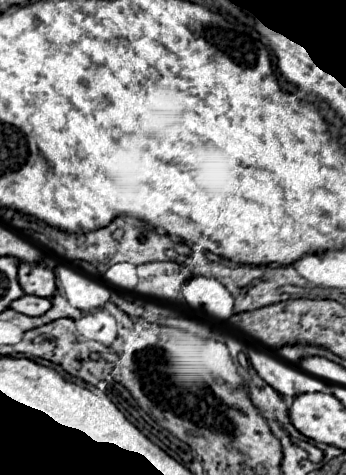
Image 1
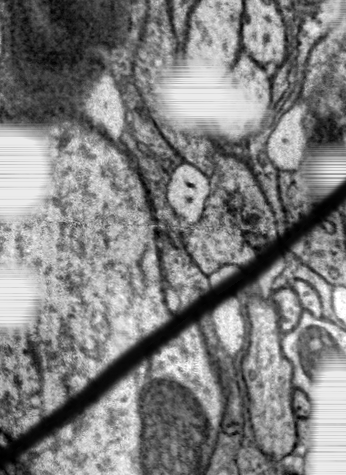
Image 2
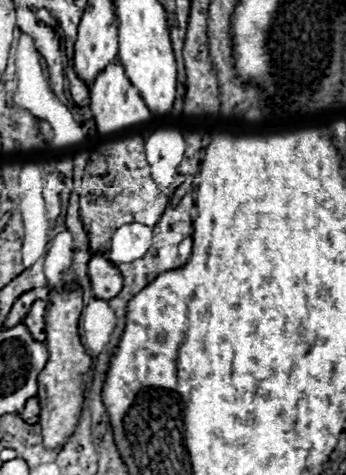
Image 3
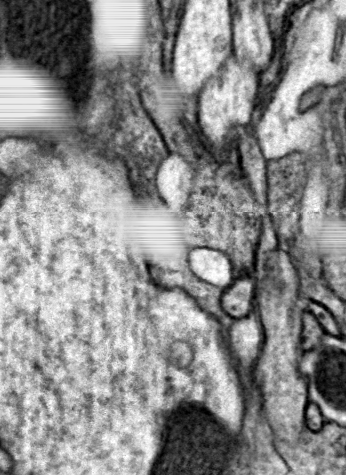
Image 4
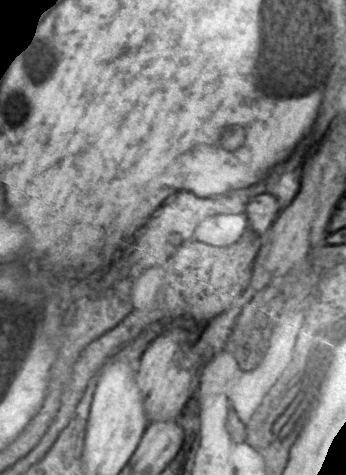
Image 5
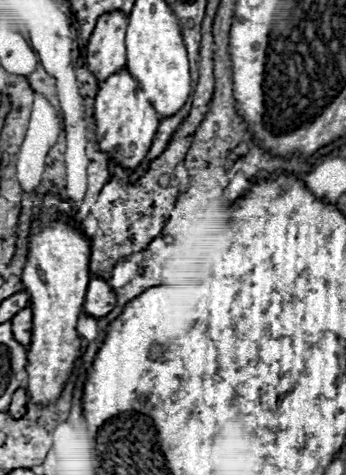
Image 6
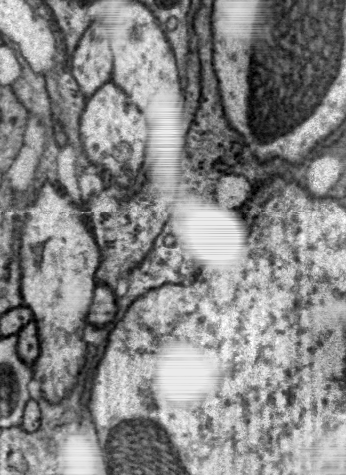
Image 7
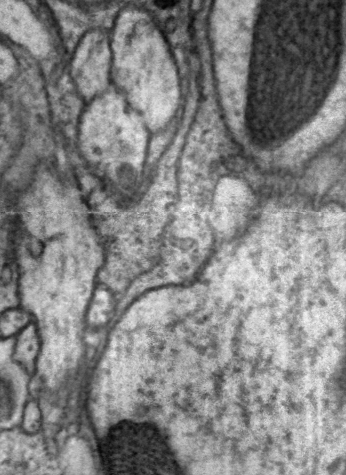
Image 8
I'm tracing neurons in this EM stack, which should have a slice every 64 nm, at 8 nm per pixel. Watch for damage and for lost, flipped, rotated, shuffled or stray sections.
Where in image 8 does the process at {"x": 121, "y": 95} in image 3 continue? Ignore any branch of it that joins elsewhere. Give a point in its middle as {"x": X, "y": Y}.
{"x": 112, "y": 138}

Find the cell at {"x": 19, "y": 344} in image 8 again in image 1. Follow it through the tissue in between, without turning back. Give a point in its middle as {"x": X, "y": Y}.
{"x": 37, "y": 279}

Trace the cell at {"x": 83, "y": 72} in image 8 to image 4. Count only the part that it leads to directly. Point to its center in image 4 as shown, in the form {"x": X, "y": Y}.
{"x": 252, "y": 38}

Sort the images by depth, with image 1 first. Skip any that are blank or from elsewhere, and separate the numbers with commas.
1, 2, 3, 4, 5, 6, 7, 8

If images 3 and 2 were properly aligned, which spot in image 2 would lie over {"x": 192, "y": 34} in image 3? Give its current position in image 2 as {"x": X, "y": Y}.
{"x": 164, "y": 23}

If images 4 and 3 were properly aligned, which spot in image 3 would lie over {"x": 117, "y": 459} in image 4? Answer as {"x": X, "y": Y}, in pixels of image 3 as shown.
{"x": 227, "y": 454}

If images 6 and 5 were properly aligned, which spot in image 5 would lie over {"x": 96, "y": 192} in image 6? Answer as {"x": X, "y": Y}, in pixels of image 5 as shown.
{"x": 227, "y": 309}

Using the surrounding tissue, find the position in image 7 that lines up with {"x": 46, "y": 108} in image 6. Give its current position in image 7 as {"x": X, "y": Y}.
{"x": 37, "y": 118}

